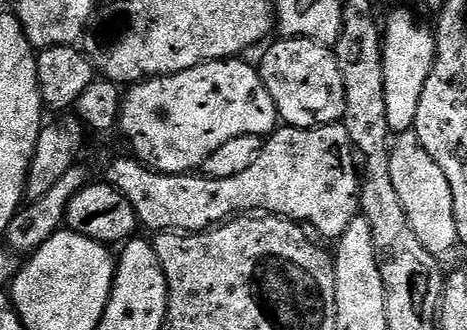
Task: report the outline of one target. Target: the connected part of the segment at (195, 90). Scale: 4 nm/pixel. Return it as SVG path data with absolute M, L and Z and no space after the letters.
M241 57L223 58L221 62L205 62L196 68L188 68L184 72L176 72L163 78L147 78L144 82L133 83L122 95L122 111L118 113L117 125L117 129L122 130L127 144L130 145L129 153L139 162L143 162L150 169L158 170L162 174L188 174L201 168L204 160L208 156L212 156L212 152L216 148L220 148L220 144L224 144L228 140L236 140L236 136L269 136L273 134L280 122L276 104L272 100L272 96L268 96L268 88L264 88L264 80L258 74L258 66L254 64L249 66L248 63L242 61L246 60Z

